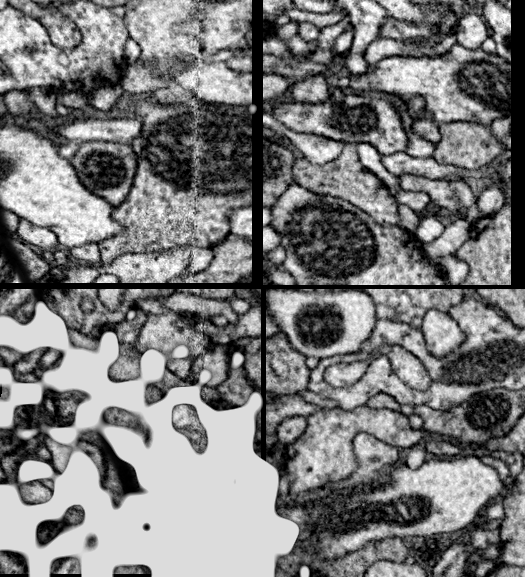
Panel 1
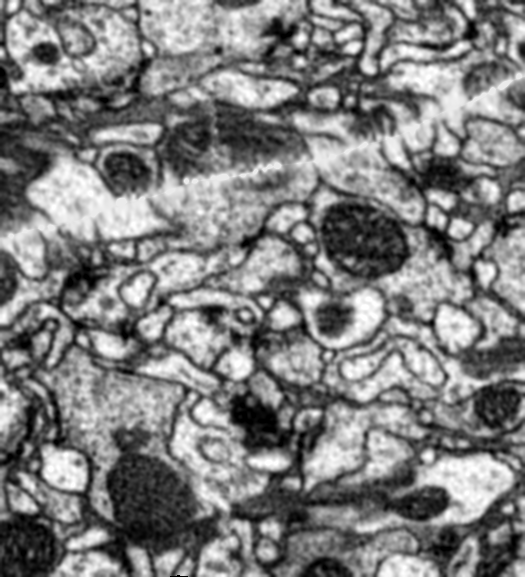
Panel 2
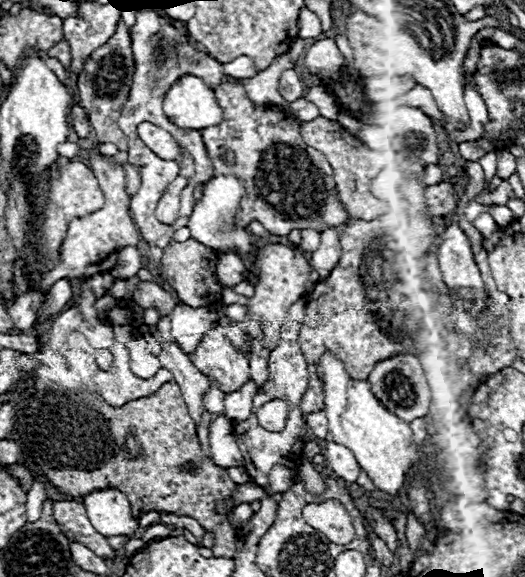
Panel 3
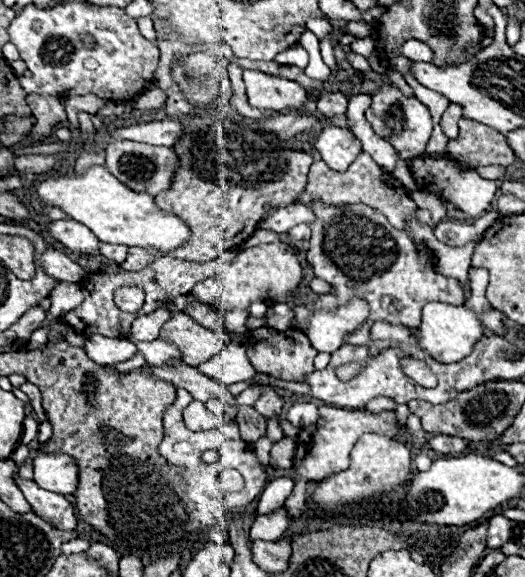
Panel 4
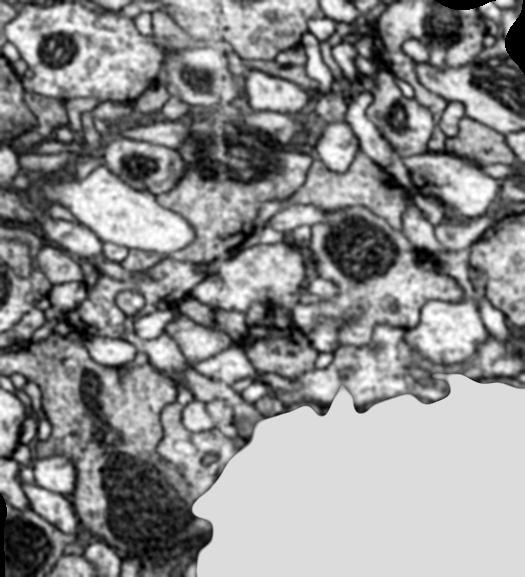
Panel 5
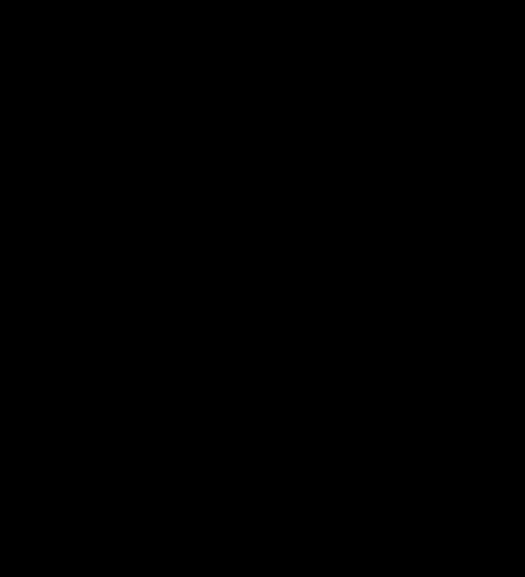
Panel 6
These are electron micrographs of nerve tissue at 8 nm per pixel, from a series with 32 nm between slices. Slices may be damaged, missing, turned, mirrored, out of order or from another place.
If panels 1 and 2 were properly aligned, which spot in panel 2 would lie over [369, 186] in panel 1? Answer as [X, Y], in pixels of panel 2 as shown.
[399, 185]

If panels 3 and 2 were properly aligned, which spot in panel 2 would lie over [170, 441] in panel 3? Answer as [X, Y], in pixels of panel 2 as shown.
[126, 399]

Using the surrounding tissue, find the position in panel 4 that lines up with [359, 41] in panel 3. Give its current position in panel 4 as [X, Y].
[487, 158]

